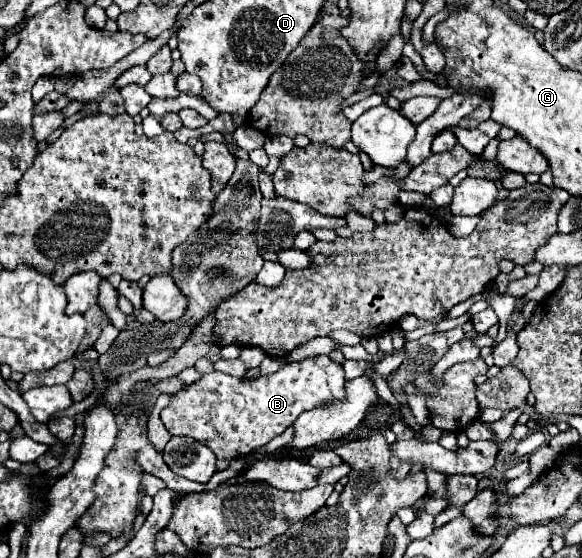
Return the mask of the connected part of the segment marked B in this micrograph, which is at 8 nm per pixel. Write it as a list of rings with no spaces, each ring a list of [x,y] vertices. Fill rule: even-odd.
[[[311,356],[289,362],[275,374],[261,376],[255,382],[211,372],[191,384],[189,390],[177,392],[171,404],[161,410],[161,422],[173,436],[183,434],[207,444],[219,460],[239,458],[239,454],[245,456],[255,448],[263,448],[293,424],[301,412],[335,398],[345,398],[343,384],[343,368],[329,356]]]

